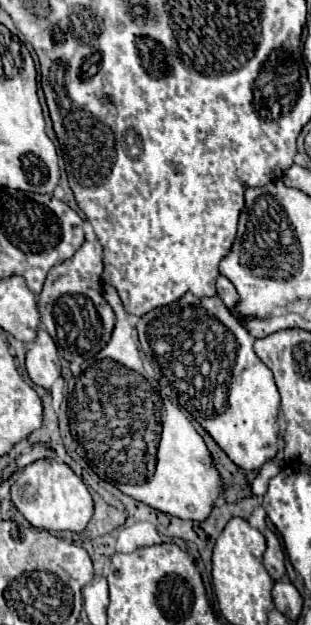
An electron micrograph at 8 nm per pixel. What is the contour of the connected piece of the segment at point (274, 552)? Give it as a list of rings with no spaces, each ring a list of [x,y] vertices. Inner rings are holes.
[[[266,530],[264,532],[266,536],[266,542],[268,542],[268,548],[264,552],[264,568],[268,570],[270,578],[274,582],[280,582],[286,578],[286,568],[284,568],[284,550],[276,538],[276,534],[272,530]]]

